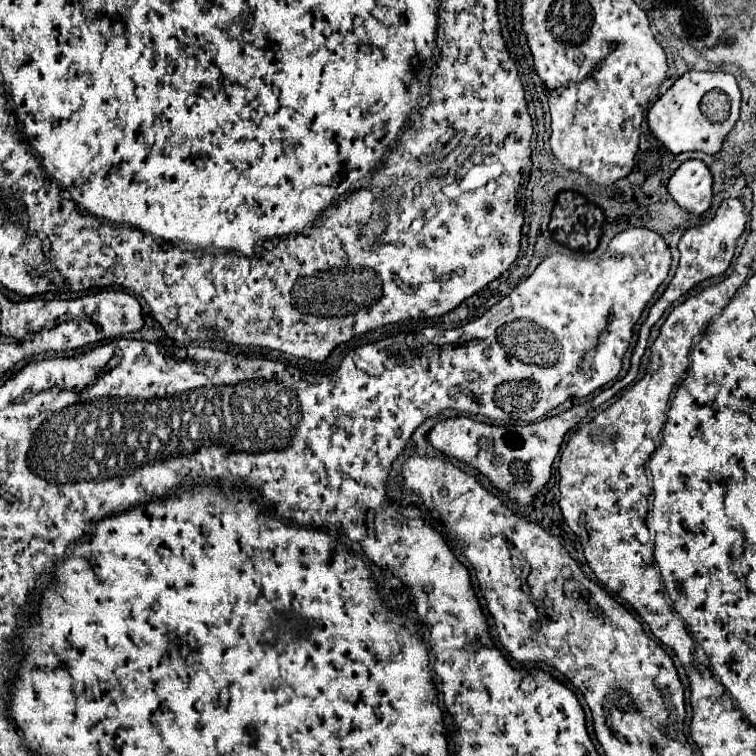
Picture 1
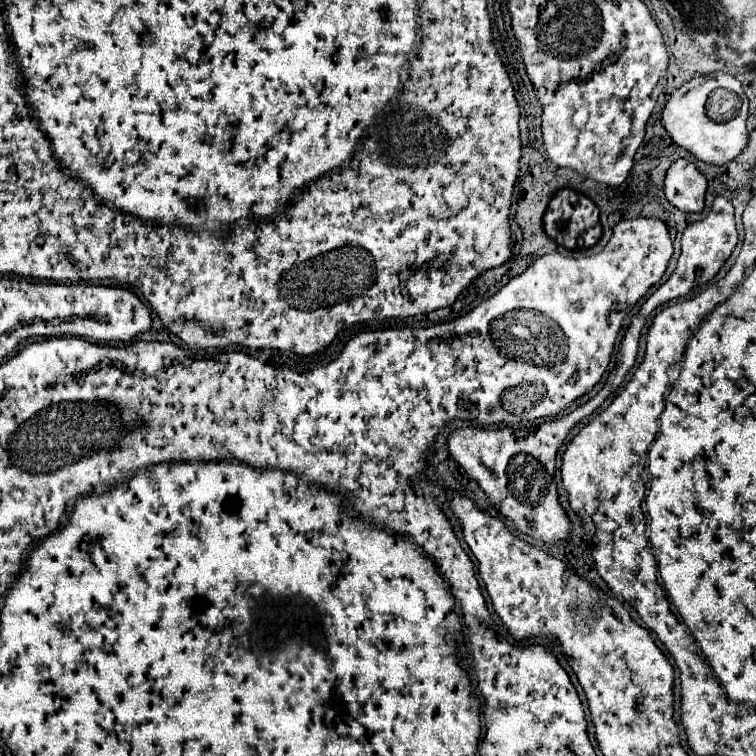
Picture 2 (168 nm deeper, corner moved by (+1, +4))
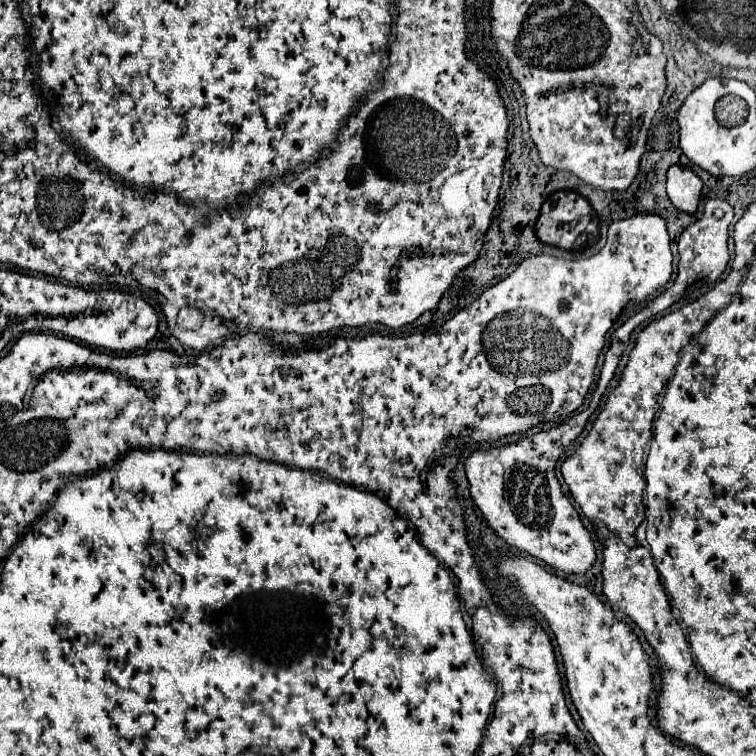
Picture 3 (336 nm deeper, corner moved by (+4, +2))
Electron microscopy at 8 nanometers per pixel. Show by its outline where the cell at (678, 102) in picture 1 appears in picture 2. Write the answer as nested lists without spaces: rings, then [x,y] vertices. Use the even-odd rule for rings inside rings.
[[[711,73],[711,75],[693,77],[691,81],[687,81],[685,85],[681,85],[667,99],[665,109],[661,113],[661,123],[663,123],[665,131],[669,133],[669,137],[679,147],[683,147],[689,153],[697,155],[697,159],[701,159],[705,163],[723,165],[723,163],[735,159],[743,151],[743,147],[747,145],[747,129],[745,129],[745,121],[747,121],[747,101],[743,101],[741,111],[737,113],[735,119],[729,119],[725,123],[715,123],[715,121],[711,121],[705,115],[705,99],[717,87],[725,87],[729,91],[735,91],[741,99],[745,99],[745,93],[741,89],[741,83],[733,75],[729,75],[729,73]]]

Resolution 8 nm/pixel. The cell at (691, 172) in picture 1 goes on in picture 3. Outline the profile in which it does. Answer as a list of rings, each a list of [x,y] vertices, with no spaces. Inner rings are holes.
[[[672,165],[668,169],[666,189],[676,209],[690,213],[690,215],[696,213],[700,191],[702,191],[702,179],[692,169],[682,167],[682,165]]]

